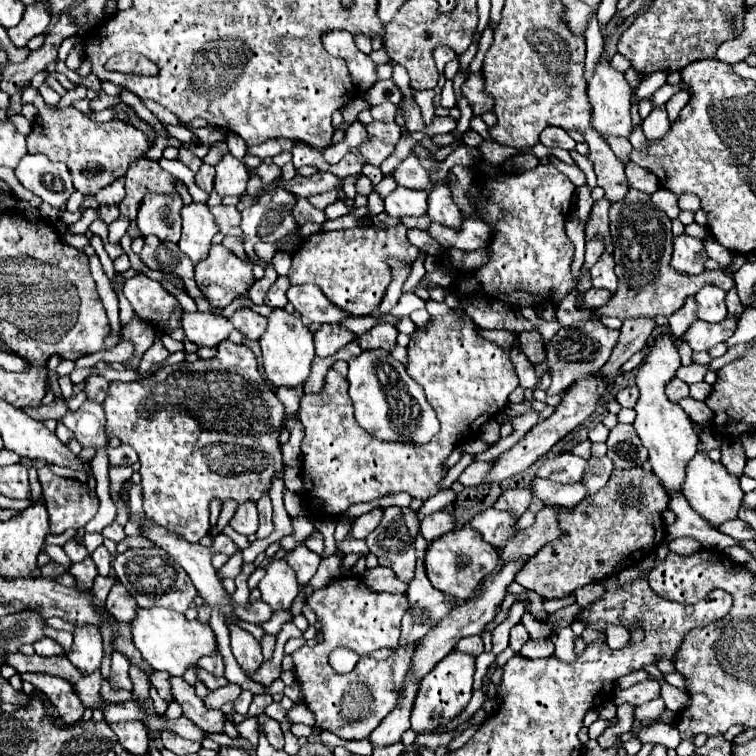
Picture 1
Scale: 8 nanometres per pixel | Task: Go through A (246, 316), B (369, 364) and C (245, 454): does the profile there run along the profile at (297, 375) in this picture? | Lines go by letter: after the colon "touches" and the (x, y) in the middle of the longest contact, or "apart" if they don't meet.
A: touches (262, 329)
B: apart
C: touches (267, 380)

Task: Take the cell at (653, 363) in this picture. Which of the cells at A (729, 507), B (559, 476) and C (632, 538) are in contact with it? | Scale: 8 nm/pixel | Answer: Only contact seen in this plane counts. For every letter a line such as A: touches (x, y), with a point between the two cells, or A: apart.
A: touches (685, 470)
B: apart
C: touches (660, 480)

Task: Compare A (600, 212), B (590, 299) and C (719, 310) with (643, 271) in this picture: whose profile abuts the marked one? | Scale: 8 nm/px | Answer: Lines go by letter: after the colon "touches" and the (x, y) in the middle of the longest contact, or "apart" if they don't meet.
A: touches (609, 228)
B: touches (607, 302)
C: touches (713, 285)

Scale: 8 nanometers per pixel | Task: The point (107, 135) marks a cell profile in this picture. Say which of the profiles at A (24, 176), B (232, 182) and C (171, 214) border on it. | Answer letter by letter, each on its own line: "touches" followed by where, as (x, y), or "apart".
A: touches (59, 161)
B: apart
C: apart

